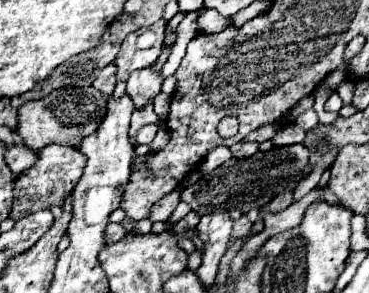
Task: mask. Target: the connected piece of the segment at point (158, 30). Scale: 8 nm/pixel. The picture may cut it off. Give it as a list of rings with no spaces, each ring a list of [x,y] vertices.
[[[160,19],[158,23],[150,27],[142,27],[124,39],[120,53],[114,61],[118,67],[118,75],[116,75],[118,81],[126,81],[132,71],[156,63],[158,55],[162,53],[164,29],[166,29],[166,21]]]

